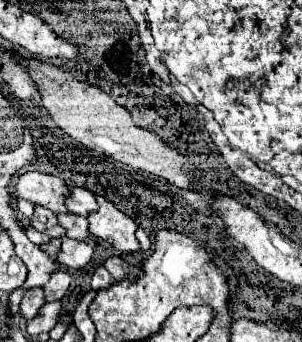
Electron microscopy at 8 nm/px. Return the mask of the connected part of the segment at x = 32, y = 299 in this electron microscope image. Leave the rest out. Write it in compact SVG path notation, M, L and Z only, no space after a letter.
M29 289L29 291L25 291L25 295L21 299L21 315L27 321L33 319L39 313L39 309L43 307L43 303L45 303L45 291L43 289Z

